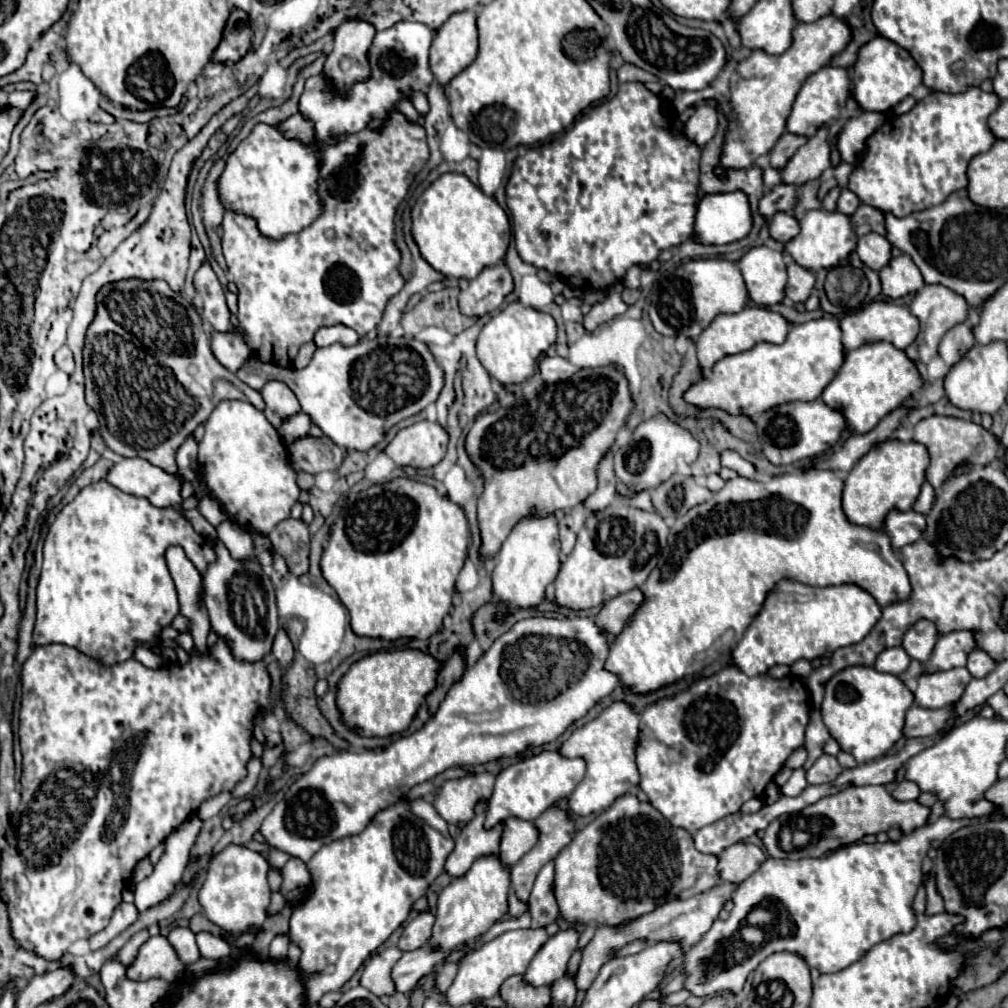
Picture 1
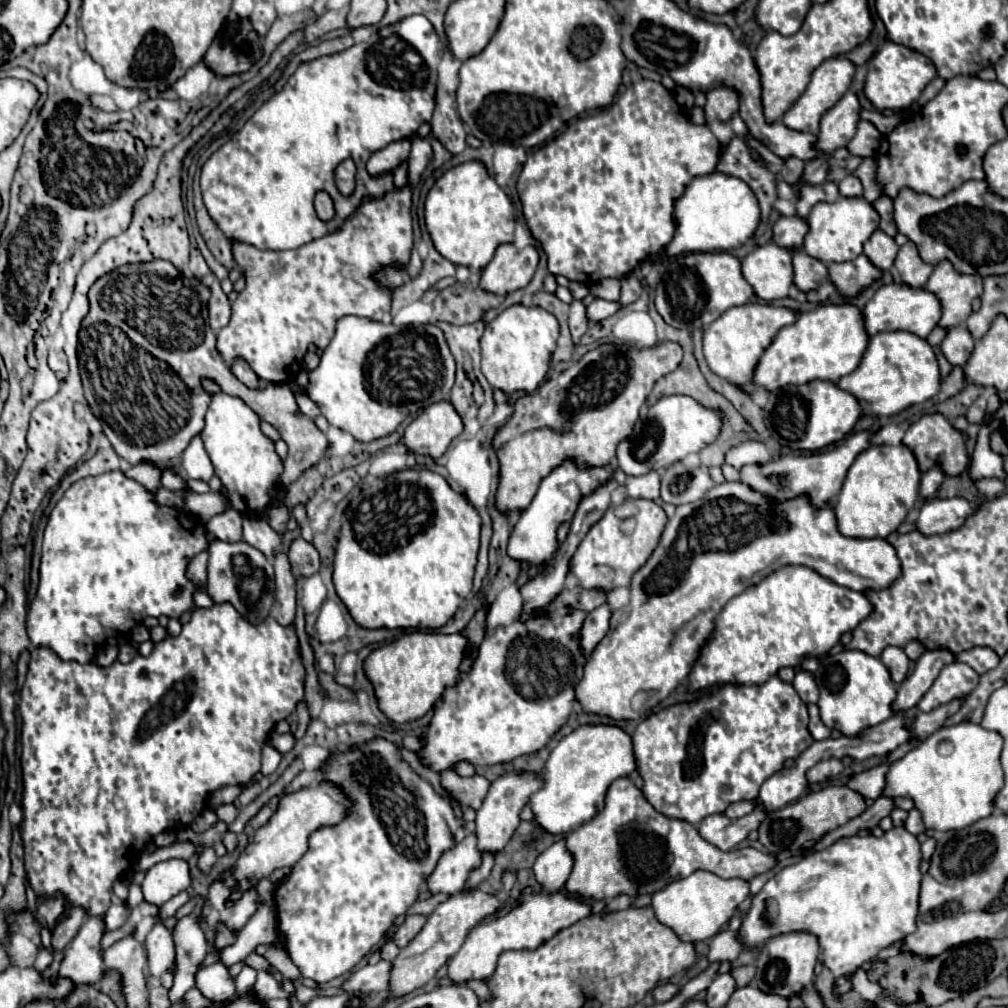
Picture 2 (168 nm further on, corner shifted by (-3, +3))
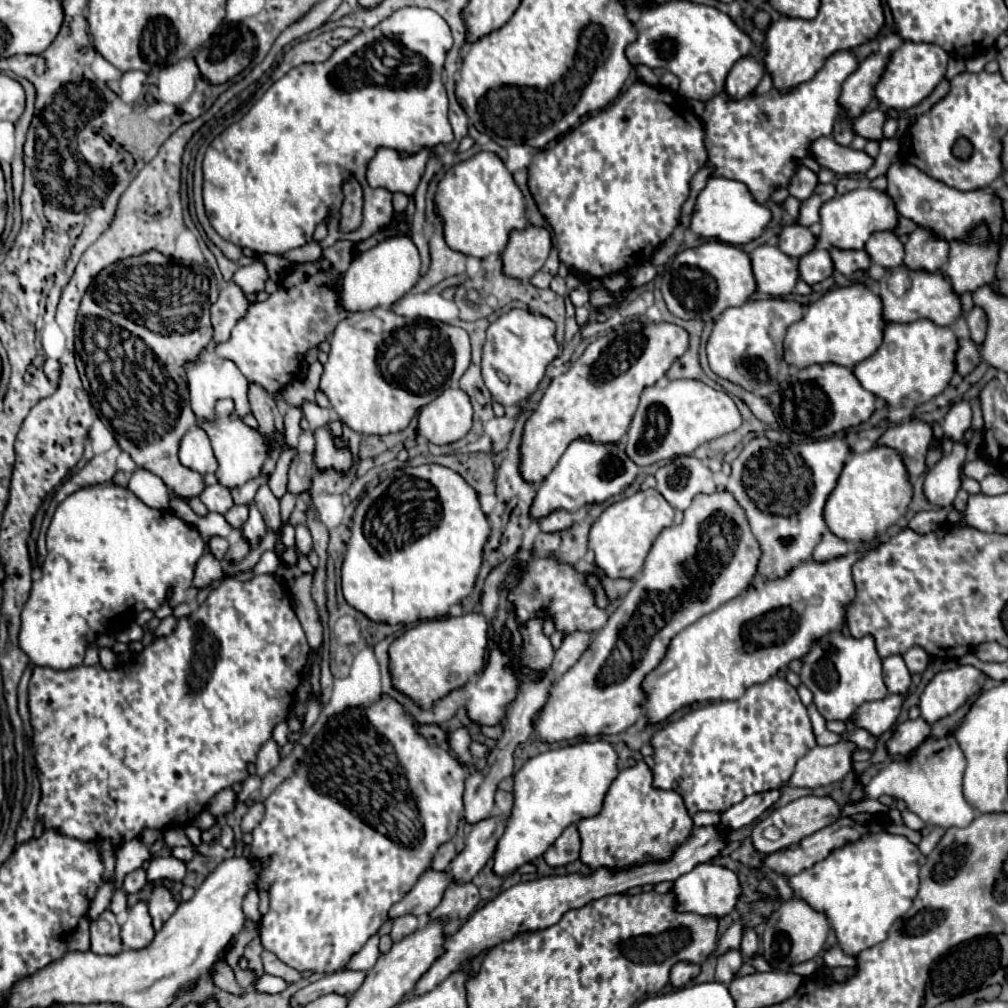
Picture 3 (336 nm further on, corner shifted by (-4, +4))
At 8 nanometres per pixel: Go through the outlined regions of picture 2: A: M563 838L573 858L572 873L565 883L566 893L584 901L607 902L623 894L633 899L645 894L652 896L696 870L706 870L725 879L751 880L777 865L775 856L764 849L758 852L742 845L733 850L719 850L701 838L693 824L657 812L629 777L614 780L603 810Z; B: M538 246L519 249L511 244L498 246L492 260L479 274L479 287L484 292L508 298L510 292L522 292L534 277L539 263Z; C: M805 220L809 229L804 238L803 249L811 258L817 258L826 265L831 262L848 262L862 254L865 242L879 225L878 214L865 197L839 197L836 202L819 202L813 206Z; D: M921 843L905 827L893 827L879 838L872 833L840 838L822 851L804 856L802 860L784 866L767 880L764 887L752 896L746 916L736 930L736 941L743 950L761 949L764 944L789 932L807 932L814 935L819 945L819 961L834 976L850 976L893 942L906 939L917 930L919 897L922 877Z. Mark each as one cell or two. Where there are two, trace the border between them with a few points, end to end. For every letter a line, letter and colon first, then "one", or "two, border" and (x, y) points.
A: one
B: one
C: one
D: one

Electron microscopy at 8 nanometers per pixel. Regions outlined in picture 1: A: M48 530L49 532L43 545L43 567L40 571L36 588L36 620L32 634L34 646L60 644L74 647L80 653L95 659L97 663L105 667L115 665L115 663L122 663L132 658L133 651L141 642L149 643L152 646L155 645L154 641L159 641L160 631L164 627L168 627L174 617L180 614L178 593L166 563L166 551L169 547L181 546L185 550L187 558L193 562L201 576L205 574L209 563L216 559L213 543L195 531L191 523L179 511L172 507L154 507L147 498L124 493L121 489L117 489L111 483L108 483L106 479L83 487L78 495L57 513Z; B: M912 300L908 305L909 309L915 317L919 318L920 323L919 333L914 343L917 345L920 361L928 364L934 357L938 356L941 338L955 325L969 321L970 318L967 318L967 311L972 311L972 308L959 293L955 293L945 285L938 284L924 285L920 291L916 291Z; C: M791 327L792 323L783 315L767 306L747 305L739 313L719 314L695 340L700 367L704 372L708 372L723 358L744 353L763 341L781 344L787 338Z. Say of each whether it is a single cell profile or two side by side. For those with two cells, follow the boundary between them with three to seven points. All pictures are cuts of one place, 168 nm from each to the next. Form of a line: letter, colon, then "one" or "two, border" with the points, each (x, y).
A: one
B: one
C: one

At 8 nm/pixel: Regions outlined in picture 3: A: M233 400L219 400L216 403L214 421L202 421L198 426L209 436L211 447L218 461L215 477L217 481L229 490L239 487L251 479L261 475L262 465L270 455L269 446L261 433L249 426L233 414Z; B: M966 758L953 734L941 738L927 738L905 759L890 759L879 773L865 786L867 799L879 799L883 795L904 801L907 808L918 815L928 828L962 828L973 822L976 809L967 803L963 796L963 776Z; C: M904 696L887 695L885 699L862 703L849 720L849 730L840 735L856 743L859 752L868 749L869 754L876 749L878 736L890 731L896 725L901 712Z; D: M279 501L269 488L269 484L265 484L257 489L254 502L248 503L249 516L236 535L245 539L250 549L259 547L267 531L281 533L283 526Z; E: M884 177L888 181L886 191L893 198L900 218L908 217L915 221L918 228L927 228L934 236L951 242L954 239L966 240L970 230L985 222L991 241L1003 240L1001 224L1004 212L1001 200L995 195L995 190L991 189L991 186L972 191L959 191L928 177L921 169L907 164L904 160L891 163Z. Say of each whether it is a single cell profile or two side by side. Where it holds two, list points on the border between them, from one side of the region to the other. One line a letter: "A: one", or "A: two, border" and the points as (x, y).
A: one
B: one
C: two, border (851, 727), (864, 728), (877, 738)
D: two, border (254, 502), (262, 516), (267, 530)
E: one

